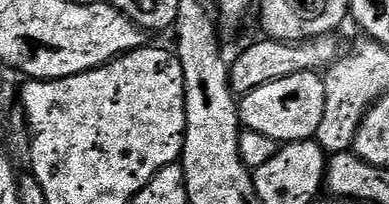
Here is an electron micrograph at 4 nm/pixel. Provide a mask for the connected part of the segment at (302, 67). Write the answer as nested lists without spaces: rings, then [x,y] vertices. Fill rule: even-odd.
[[[324,34],[306,42],[280,42],[268,36],[262,39],[262,42],[253,43],[237,59],[232,59],[229,85],[233,87],[234,95],[244,96],[255,92],[255,88],[263,88],[263,84],[271,84],[271,80],[287,80],[287,76],[296,74],[324,72],[338,59],[343,50],[333,34]]]

